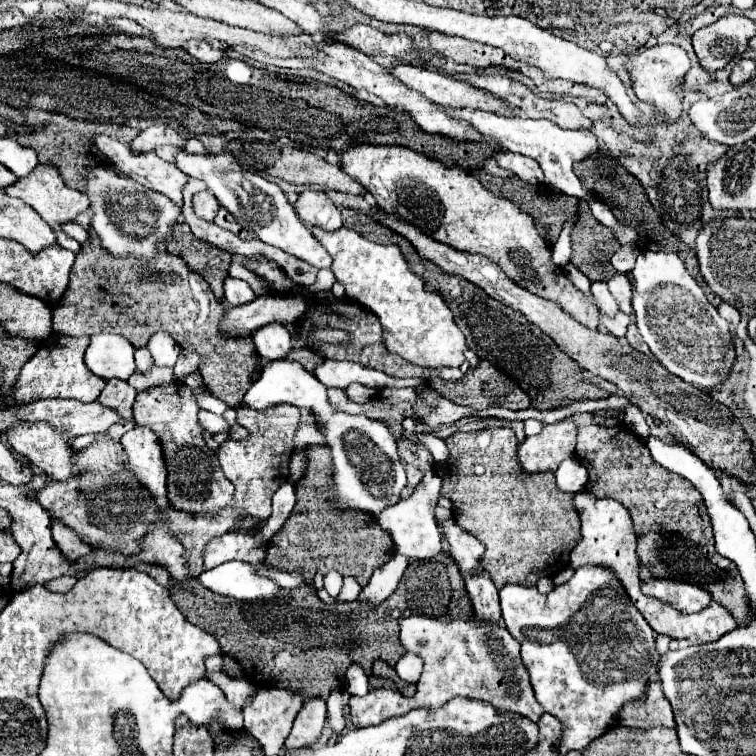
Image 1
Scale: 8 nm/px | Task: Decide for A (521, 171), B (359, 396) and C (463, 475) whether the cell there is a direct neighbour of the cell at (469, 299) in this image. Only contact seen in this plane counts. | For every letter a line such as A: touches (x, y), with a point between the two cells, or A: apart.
A: apart
B: apart
C: apart

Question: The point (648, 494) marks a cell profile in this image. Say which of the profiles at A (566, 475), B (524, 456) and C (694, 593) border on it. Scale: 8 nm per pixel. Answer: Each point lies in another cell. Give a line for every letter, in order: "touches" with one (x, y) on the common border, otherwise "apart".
A: touches (586, 470)
B: touches (576, 435)
C: touches (686, 582)

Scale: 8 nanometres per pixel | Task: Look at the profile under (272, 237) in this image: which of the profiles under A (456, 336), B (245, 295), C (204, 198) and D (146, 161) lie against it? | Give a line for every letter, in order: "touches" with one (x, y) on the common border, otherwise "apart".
A: touches (322, 246)
B: apart
C: touches (215, 197)
D: touches (180, 169)

